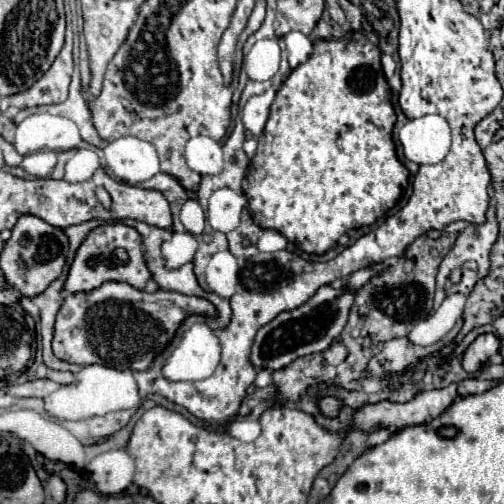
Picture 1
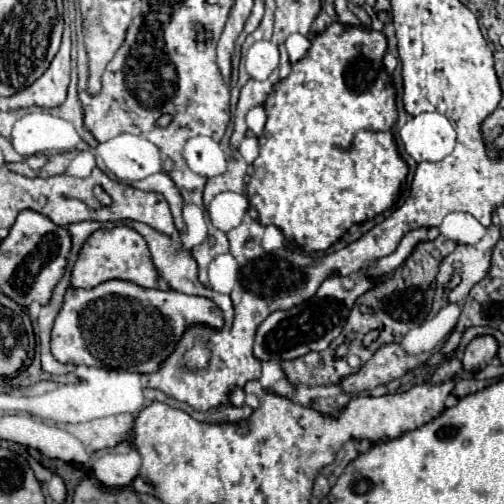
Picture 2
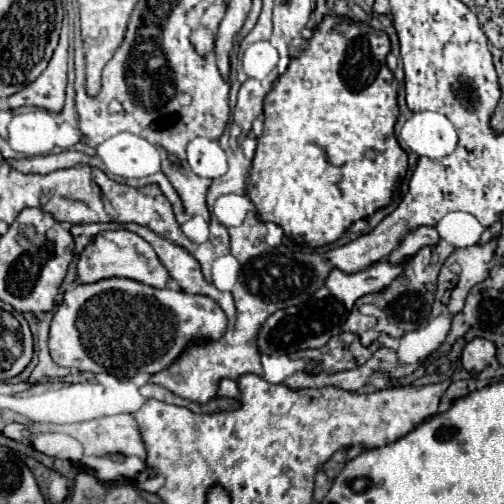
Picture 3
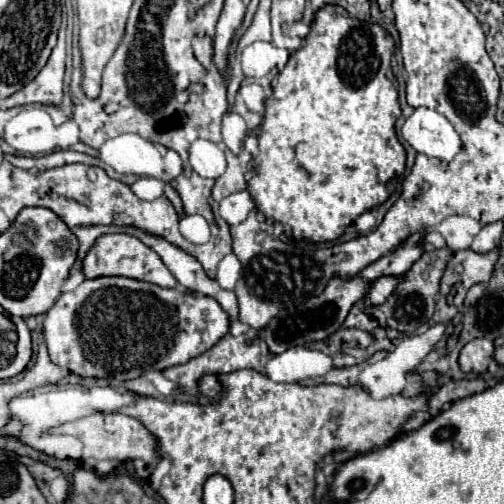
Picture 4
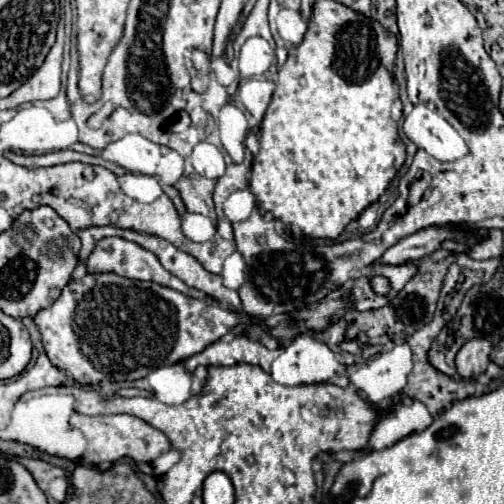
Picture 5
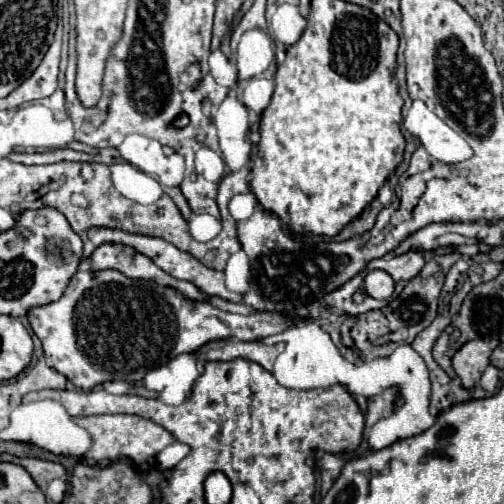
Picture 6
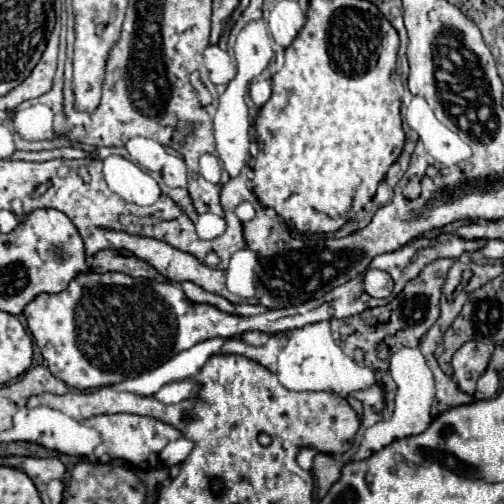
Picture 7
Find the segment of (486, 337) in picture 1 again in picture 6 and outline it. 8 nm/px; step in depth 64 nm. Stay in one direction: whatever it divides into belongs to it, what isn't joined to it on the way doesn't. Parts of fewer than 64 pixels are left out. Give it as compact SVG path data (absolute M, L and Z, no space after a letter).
M484 340L466 342L452 358L452 366L456 376L462 380L462 386L472 390L478 382L486 366L490 364L490 346Z

